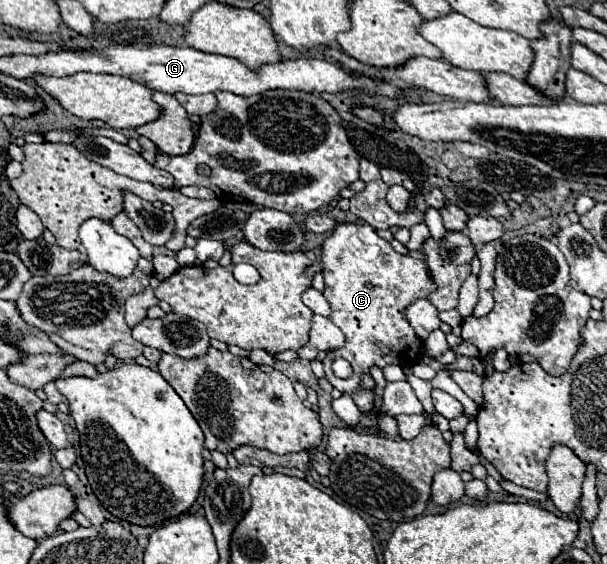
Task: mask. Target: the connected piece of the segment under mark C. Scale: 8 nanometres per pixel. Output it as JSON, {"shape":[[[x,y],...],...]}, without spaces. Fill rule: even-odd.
{"shape":[[[341,223],[321,245],[321,263],[323,263],[323,277],[325,277],[325,299],[331,305],[331,321],[343,331],[345,335],[345,345],[339,349],[333,349],[327,353],[323,365],[325,365],[325,377],[327,381],[339,389],[341,393],[347,393],[353,397],[355,405],[359,407],[361,413],[369,413],[375,409],[373,405],[373,389],[363,389],[361,387],[361,375],[369,373],[369,369],[375,365],[379,369],[387,367],[387,365],[415,365],[421,357],[423,351],[423,341],[417,337],[417,333],[413,331],[413,327],[409,325],[409,321],[405,319],[405,309],[421,299],[421,297],[429,297],[437,285],[433,281],[433,277],[429,275],[429,269],[425,265],[425,261],[413,259],[409,255],[401,255],[397,253],[389,241],[381,239],[375,229],[367,223]],[[331,357],[345,357],[351,365],[355,375],[349,377],[347,381],[333,381],[333,371],[331,371]]]}

